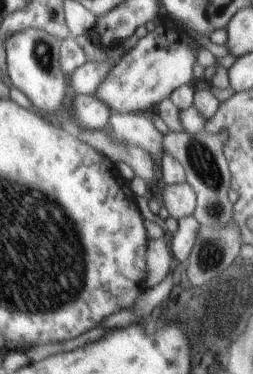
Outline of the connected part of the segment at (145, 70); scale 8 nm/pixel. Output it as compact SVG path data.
M159 17L156 28L140 38L132 50L120 57L96 90L96 98L108 104L116 113L150 112L170 94L183 85L189 85L194 76L198 50L204 48L188 34L188 28L169 17Z

